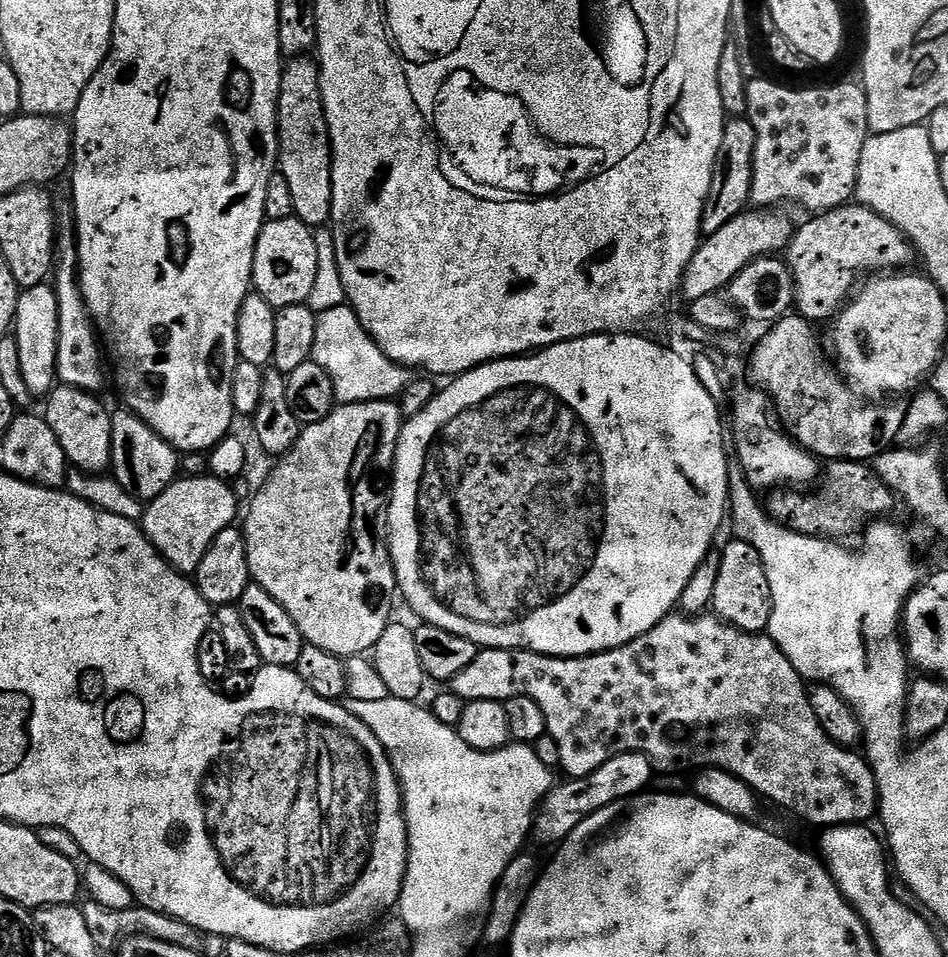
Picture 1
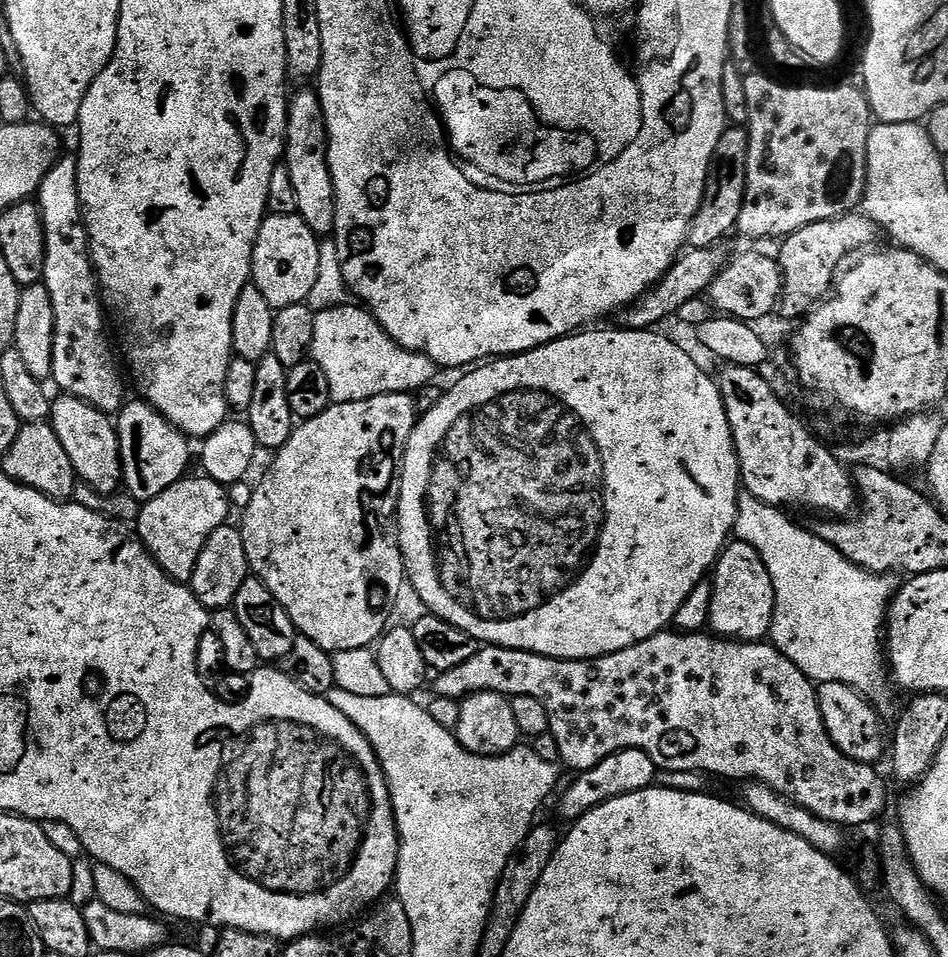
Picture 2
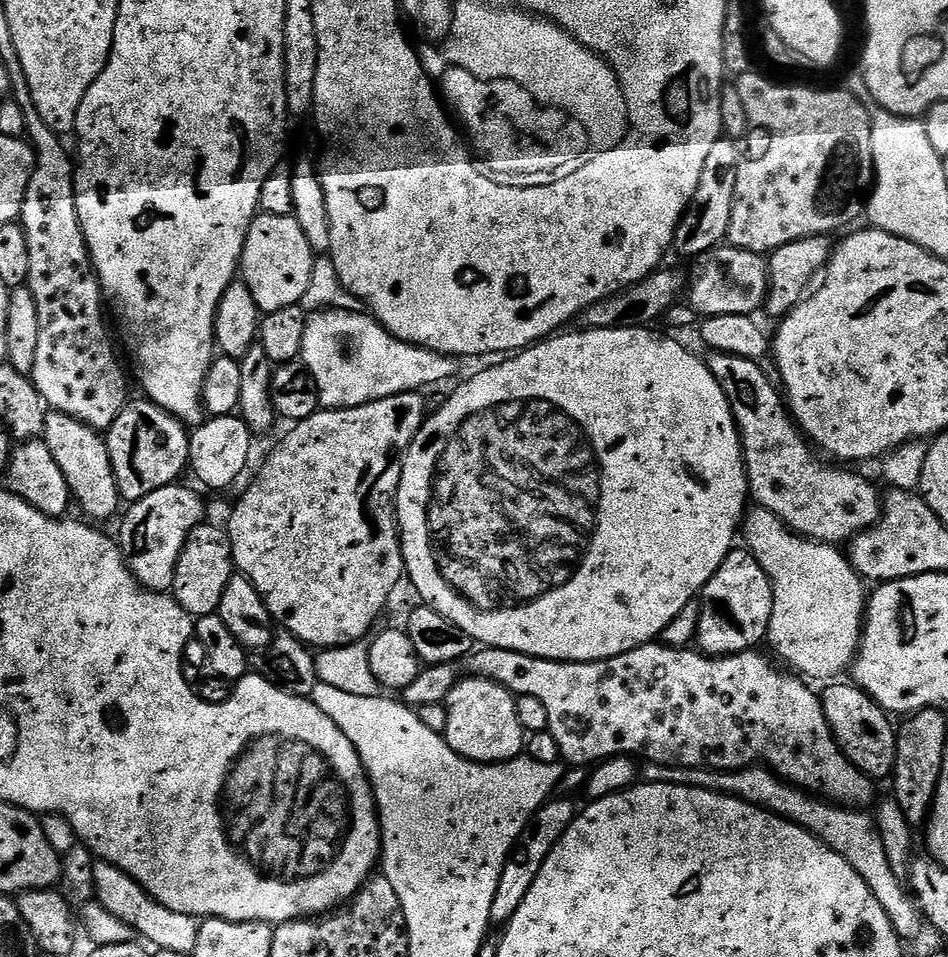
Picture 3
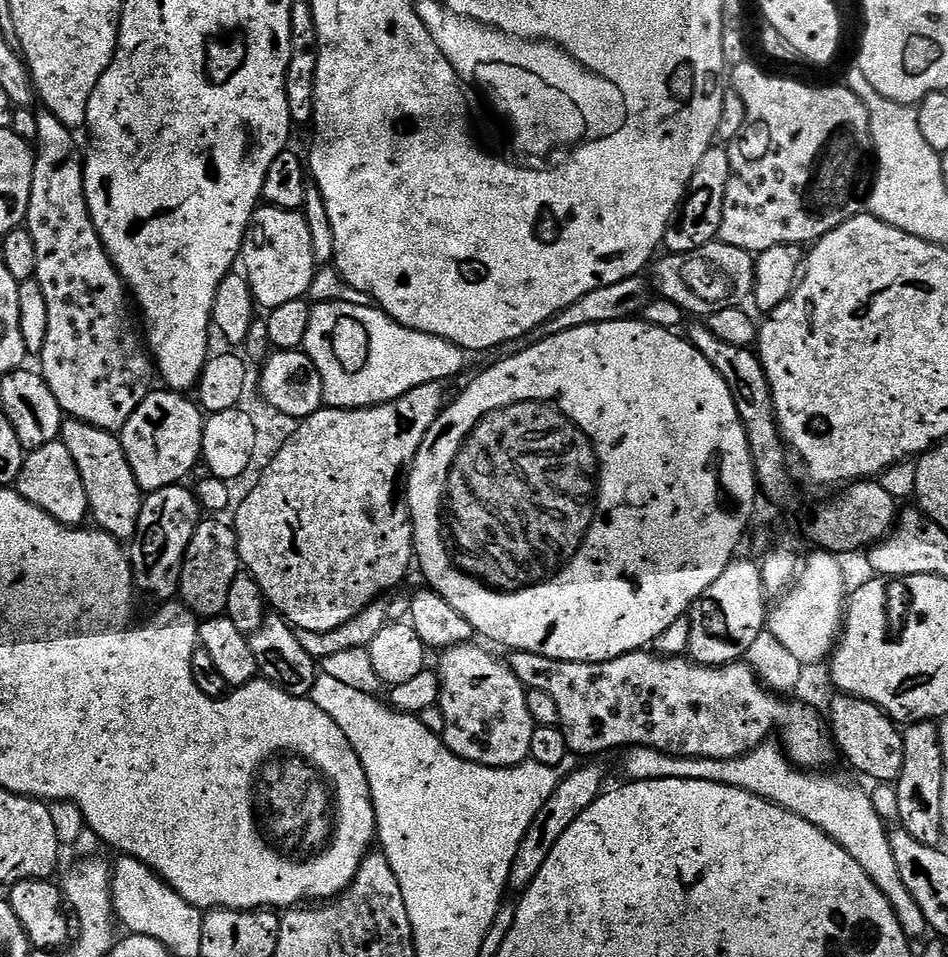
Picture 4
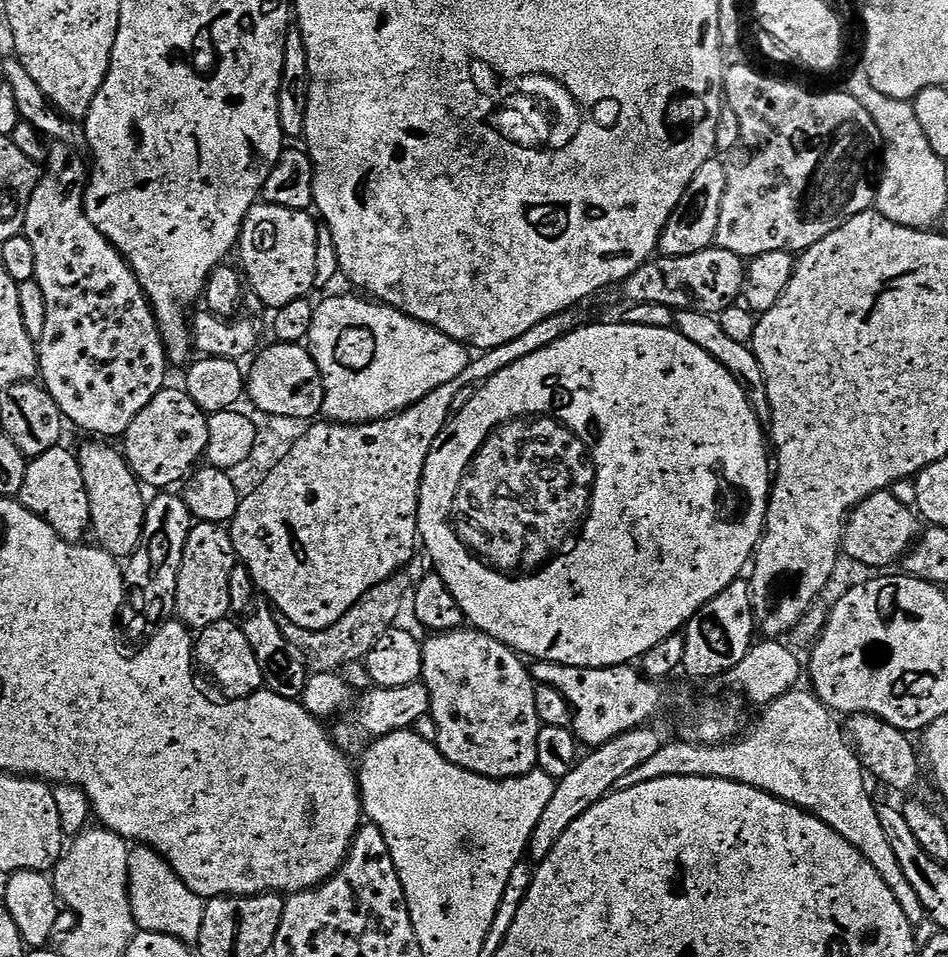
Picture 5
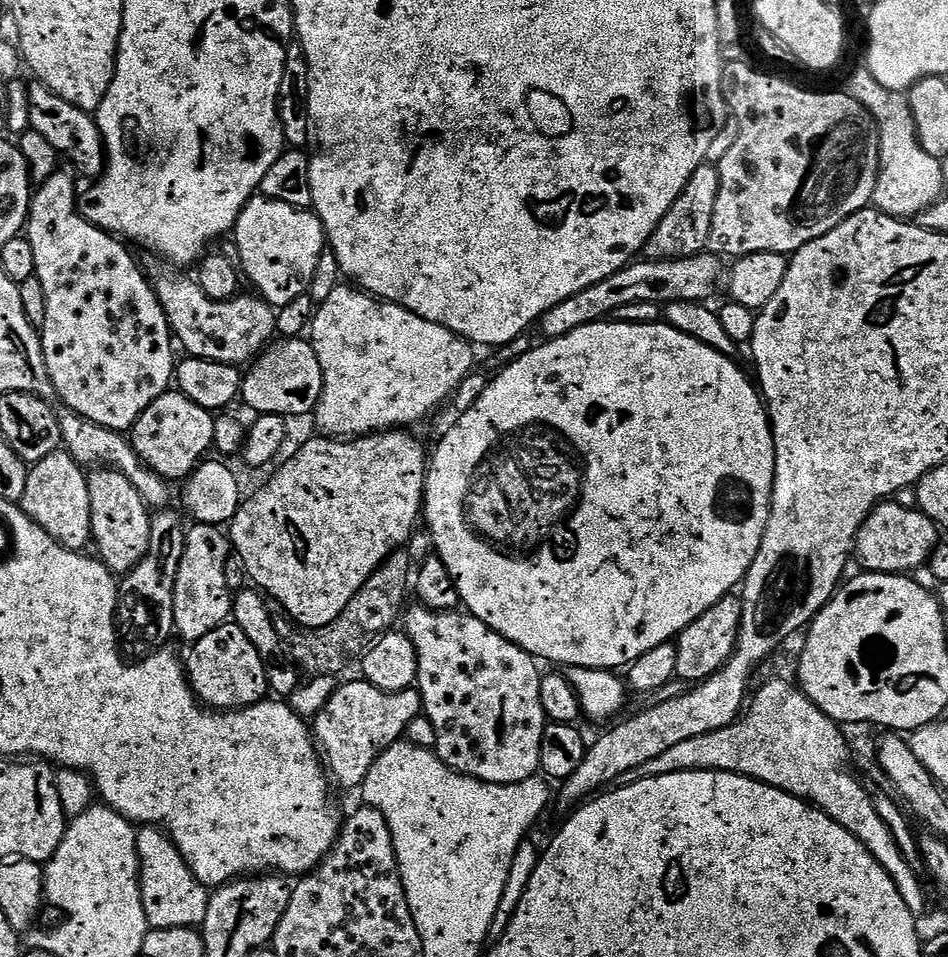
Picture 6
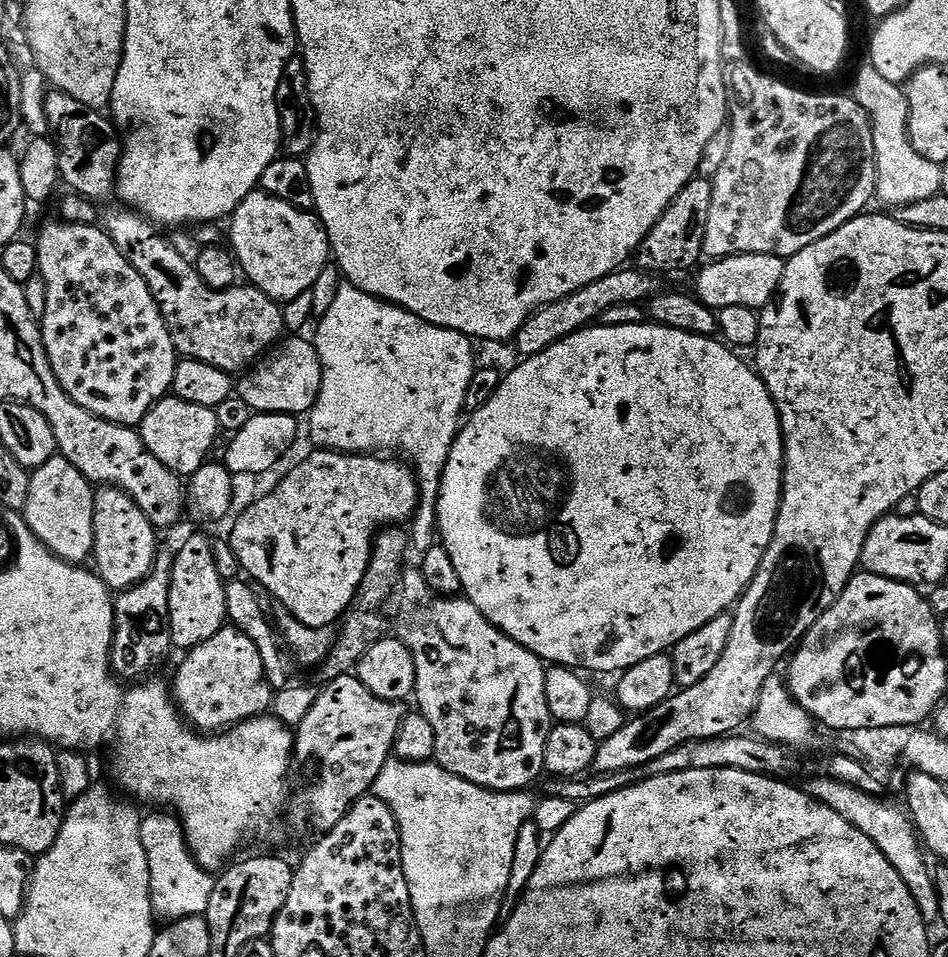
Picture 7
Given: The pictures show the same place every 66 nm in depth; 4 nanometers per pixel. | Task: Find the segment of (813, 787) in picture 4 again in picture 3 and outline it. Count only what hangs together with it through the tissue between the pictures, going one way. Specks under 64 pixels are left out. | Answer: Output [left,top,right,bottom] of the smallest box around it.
[663,766,926,941]

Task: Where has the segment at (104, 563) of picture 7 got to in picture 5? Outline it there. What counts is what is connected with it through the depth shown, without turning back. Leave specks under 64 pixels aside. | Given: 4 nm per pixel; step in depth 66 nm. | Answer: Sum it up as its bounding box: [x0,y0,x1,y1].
[75,442,145,558]

